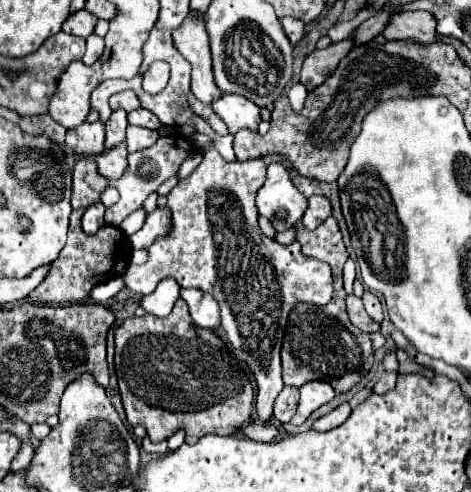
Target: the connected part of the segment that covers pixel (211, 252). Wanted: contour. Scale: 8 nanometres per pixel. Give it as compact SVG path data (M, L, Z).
M214 147L210 151L204 153L204 159L202 163L186 177L182 179L170 193L168 193L168 207L172 211L172 229L164 235L164 237L158 237L150 247L148 247L148 261L144 265L130 265L126 269L126 273L122 275L122 279L126 281L126 287L132 289L134 293L138 295L150 295L156 285L160 283L160 279L164 277L174 277L178 281L180 287L196 287L196 289L202 289L206 293L210 293L218 305L220 305L220 317L222 317L222 327L228 335L228 341L232 343L232 349L236 353L236 357L254 373L256 377L256 383L258 383L258 397L256 397L256 413L258 413L258 419L262 423L266 423L272 415L272 405L274 405L274 399L276 395L282 391L284 383L282 383L282 367L280 367L280 339L284 335L284 327L286 327L286 319L288 319L288 313L292 311L294 303L298 301L312 301L314 305L324 305L332 299L332 273L330 273L330 267L324 263L324 261L318 261L318 259L310 259L310 257L304 257L300 253L300 245L298 243L290 243L290 245L280 245L276 243L274 239L266 237L260 233L260 227L258 227L258 211L256 211L256 193L258 189L264 185L264 177L266 177L266 163L262 159L248 159L248 161L226 161Z

